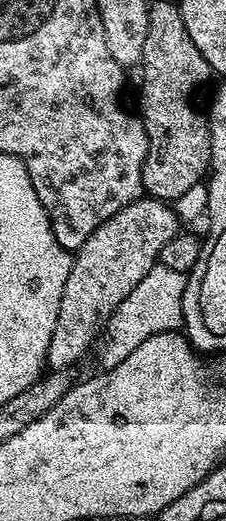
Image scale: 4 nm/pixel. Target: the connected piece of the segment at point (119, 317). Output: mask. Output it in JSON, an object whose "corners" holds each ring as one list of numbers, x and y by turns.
{"corners":[[158,263,152,264,145,278,134,287,111,313,110,319,103,332,100,344,100,366,112,369,124,362,126,356,131,355,146,341,157,334,176,332,182,328,183,299,187,276,179,271,170,270,169,267]]}

